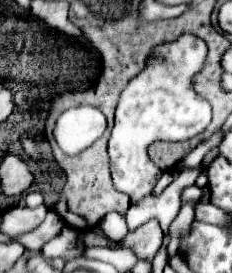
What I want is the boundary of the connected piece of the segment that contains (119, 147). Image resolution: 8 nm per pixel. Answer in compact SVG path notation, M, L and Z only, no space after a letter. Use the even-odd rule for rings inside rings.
M182 33L178 39L168 41L164 45L154 47L150 53L146 67L140 75L136 75L120 95L116 107L116 119L112 127L112 135L108 141L108 157L110 171L116 191L126 193L130 203L138 203L148 197L162 177L162 169L156 167L146 149L154 141L184 141L200 135L212 119L210 103L194 91L194 75L202 71L208 47L206 43L192 35ZM154 51L172 51L172 53L154 53Z

